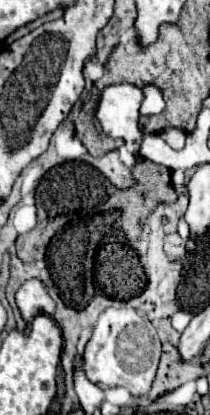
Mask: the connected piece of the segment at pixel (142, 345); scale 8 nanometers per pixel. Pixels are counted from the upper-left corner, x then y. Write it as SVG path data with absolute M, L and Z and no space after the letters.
M106 309L94 327L90 341L84 347L84 367L88 379L96 385L106 387L126 387L134 397L144 397L150 391L158 359L160 359L160 339L154 341L156 329L134 309Z

